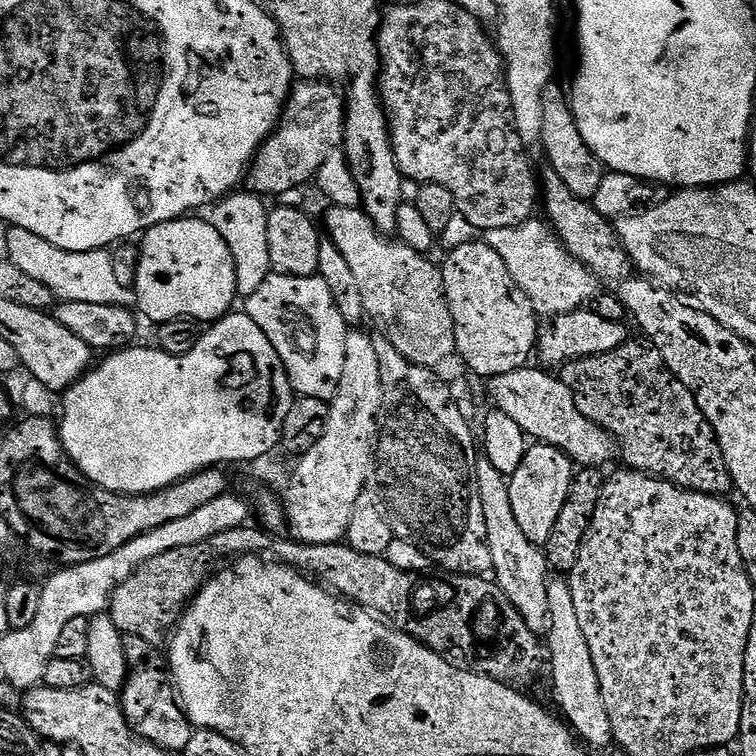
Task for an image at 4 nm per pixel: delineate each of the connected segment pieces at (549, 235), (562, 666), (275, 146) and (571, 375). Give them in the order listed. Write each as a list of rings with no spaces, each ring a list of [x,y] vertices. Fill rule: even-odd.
[[[533,218],[518,226],[490,230],[483,233],[482,240],[504,260],[514,282],[525,292],[540,318],[555,318],[567,312],[579,312],[596,292],[598,281],[588,265],[576,260],[568,252],[560,237],[543,219],[540,221],[539,218]]]
[[[556,579],[548,586],[550,622],[546,633],[546,652],[550,657],[550,676],[552,672],[552,688],[560,706],[559,715],[589,749],[613,747],[610,710],[606,710],[606,698],[602,698],[602,686],[598,682],[598,670],[594,670],[594,658],[590,658],[586,633],[578,622],[574,594],[567,579]]]
[[[300,82],[292,89],[286,107],[283,109],[279,125],[275,132],[268,137],[268,141],[260,145],[256,159],[252,161],[252,167],[246,173],[246,188],[249,192],[255,192],[257,196],[265,198],[279,198],[286,190],[295,188],[303,189],[305,183],[315,181],[320,172],[322,162],[330,158],[330,154],[341,151],[346,121],[346,100],[343,95],[336,92],[337,89],[328,82]]]
[[[629,342],[613,352],[571,360],[559,369],[558,375],[566,386],[570,386],[578,402],[578,410],[613,436],[622,456],[624,452],[624,460],[628,463],[625,465],[631,471],[646,472],[669,480],[680,488],[690,488],[711,496],[723,497],[728,494],[724,492],[733,491],[732,474],[724,461],[724,451],[710,422],[702,414],[695,394],[678,382],[656,348],[644,342]]]

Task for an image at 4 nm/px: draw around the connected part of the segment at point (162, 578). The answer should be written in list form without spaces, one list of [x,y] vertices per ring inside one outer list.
[[[252,527],[226,530],[197,544],[166,550],[166,554],[158,554],[158,558],[150,558],[150,562],[142,562],[142,566],[138,566],[138,570],[114,590],[107,610],[114,626],[118,626],[125,636],[163,645],[208,580],[225,566],[243,557],[263,553],[263,548],[271,546],[273,537],[259,527]]]

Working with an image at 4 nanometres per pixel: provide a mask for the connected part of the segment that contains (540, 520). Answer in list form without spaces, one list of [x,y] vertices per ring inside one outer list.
[[[539,442],[529,447],[528,453],[522,458],[522,466],[518,466],[518,470],[514,470],[509,479],[508,489],[518,526],[526,534],[526,538],[530,538],[530,542],[547,545],[550,533],[558,523],[558,514],[562,514],[562,506],[570,494],[573,479],[574,465],[565,452]]]

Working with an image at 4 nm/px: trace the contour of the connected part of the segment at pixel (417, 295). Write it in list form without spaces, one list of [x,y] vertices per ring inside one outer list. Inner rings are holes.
[[[360,208],[327,209],[328,217],[325,218],[323,227],[328,227],[327,235],[342,250],[350,270],[354,270],[354,278],[362,290],[364,310],[369,317],[381,320],[384,324],[393,324],[400,331],[400,336],[408,344],[401,343],[399,350],[405,360],[414,362],[423,368],[439,369],[439,364],[444,364],[456,352],[454,318],[451,317],[446,290],[443,284],[441,269],[428,261],[429,257],[422,252],[416,252],[410,246],[400,243],[399,239],[389,238],[374,226],[371,218]]]

